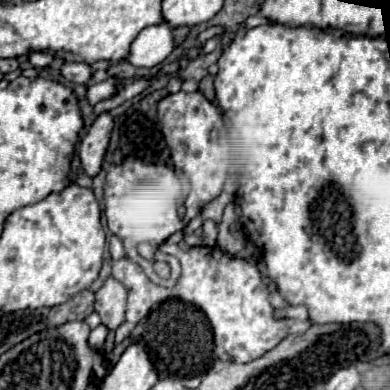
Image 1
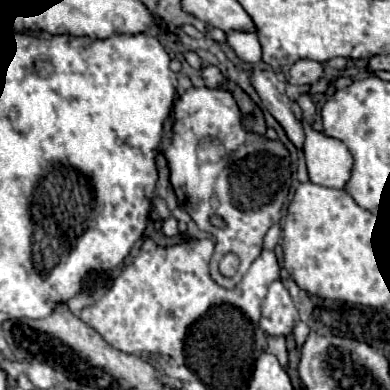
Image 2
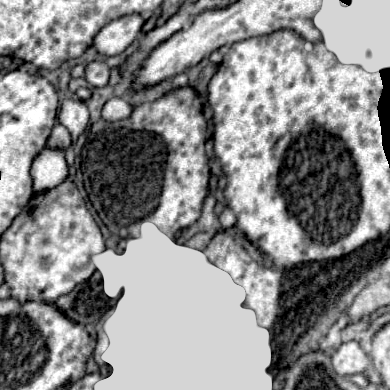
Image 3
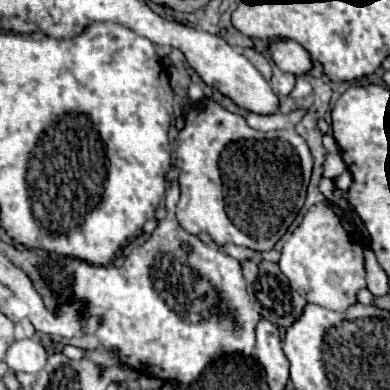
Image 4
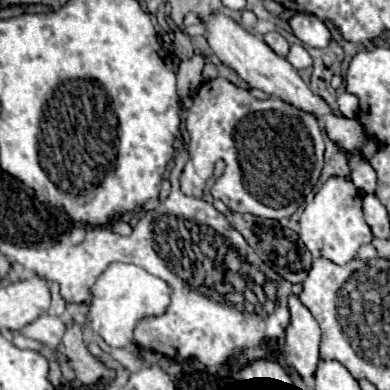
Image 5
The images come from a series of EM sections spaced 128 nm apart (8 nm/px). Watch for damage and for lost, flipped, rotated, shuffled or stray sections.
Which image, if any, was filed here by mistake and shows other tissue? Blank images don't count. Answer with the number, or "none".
none

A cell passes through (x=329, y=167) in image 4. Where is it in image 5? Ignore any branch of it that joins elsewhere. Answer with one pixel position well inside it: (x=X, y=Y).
(x=361, y=174)

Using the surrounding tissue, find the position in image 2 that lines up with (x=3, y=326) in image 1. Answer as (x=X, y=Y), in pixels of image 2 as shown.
(x=386, y=326)

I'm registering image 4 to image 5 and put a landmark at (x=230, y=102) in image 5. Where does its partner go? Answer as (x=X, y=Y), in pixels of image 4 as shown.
(x=224, y=132)

